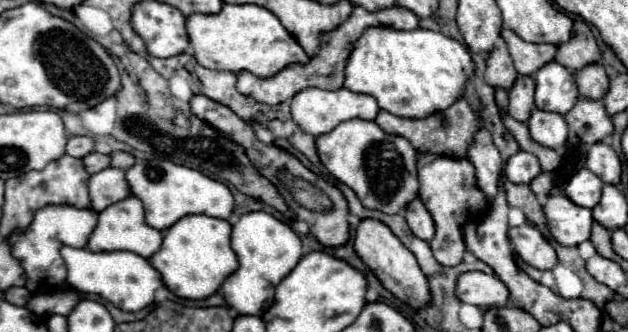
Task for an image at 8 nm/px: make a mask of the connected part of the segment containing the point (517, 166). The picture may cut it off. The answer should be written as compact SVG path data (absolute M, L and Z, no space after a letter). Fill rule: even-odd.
M517 151L505 163L505 175L511 183L519 183L519 185L531 183L531 179L539 173L541 173L539 161L535 159L535 155L527 151Z

